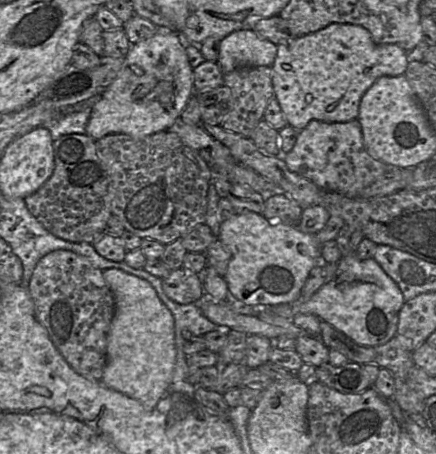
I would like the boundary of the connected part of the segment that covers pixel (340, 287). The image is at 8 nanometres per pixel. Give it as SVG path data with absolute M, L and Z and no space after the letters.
M345 225L335 237L341 258L337 262L336 276L330 282L320 287L302 304L278 304L270 306L269 310L287 319L292 319L297 314L313 314L358 345L382 345L396 336L399 311L405 300L397 284L373 258L362 260L357 257L356 251L351 251L351 234L350 228L348 230Z

